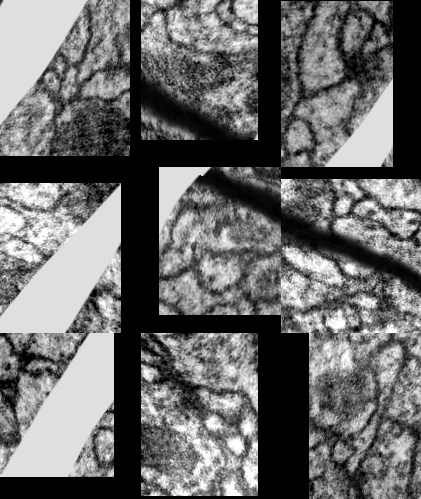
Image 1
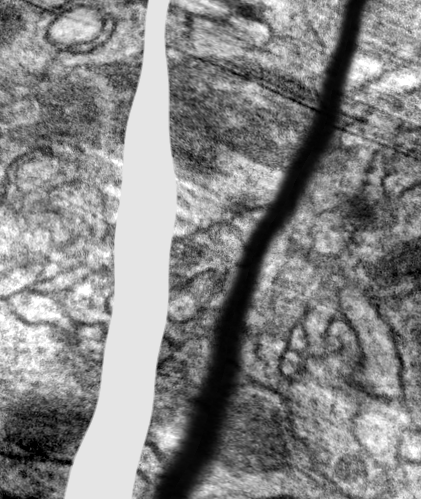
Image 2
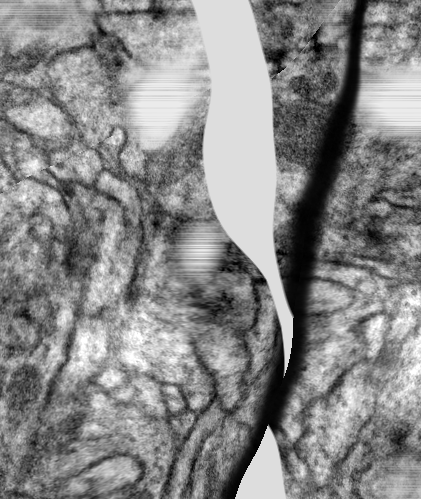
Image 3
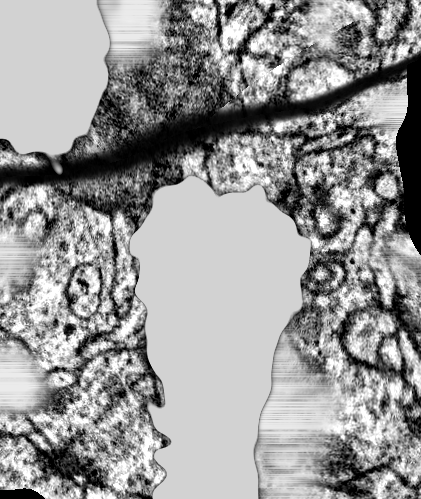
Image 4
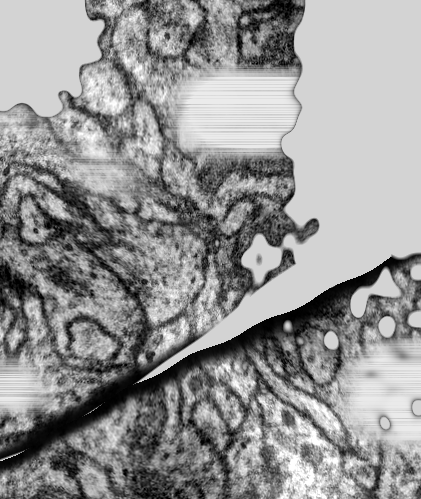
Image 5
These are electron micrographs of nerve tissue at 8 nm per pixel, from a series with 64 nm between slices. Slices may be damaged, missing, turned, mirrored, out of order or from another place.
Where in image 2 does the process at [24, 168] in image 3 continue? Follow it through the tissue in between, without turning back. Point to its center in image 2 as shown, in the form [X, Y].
[380, 129]

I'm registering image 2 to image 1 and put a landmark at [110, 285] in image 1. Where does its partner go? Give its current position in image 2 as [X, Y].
[13, 71]

